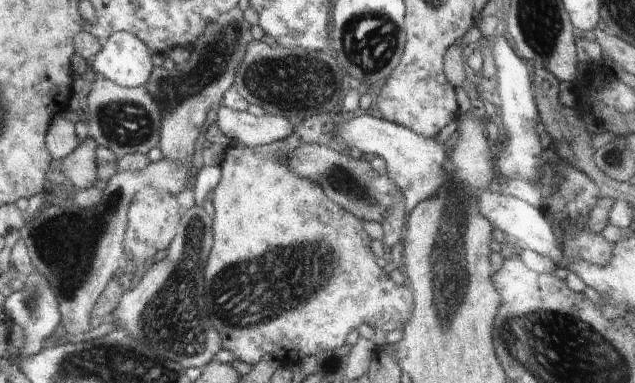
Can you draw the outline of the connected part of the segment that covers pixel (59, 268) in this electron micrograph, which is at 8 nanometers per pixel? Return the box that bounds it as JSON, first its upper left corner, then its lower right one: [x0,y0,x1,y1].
[19,158,192,340]

